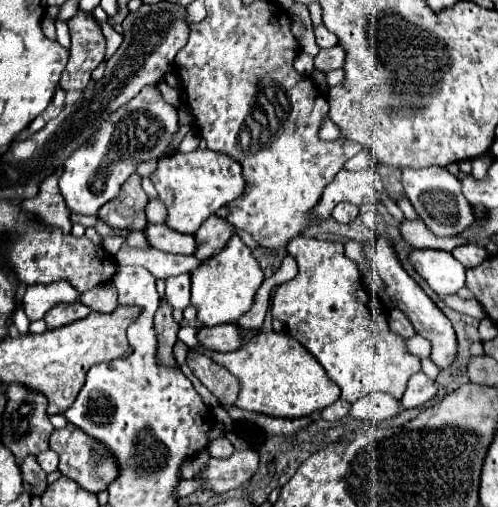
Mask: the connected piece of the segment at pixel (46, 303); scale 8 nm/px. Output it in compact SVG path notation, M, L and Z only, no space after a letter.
M57 281L51 285L31 285L27 287L23 295L23 307L31 321L43 319L43 315L55 307L55 303L67 301L73 303L79 299L79 293L75 287L71 287L67 281Z

